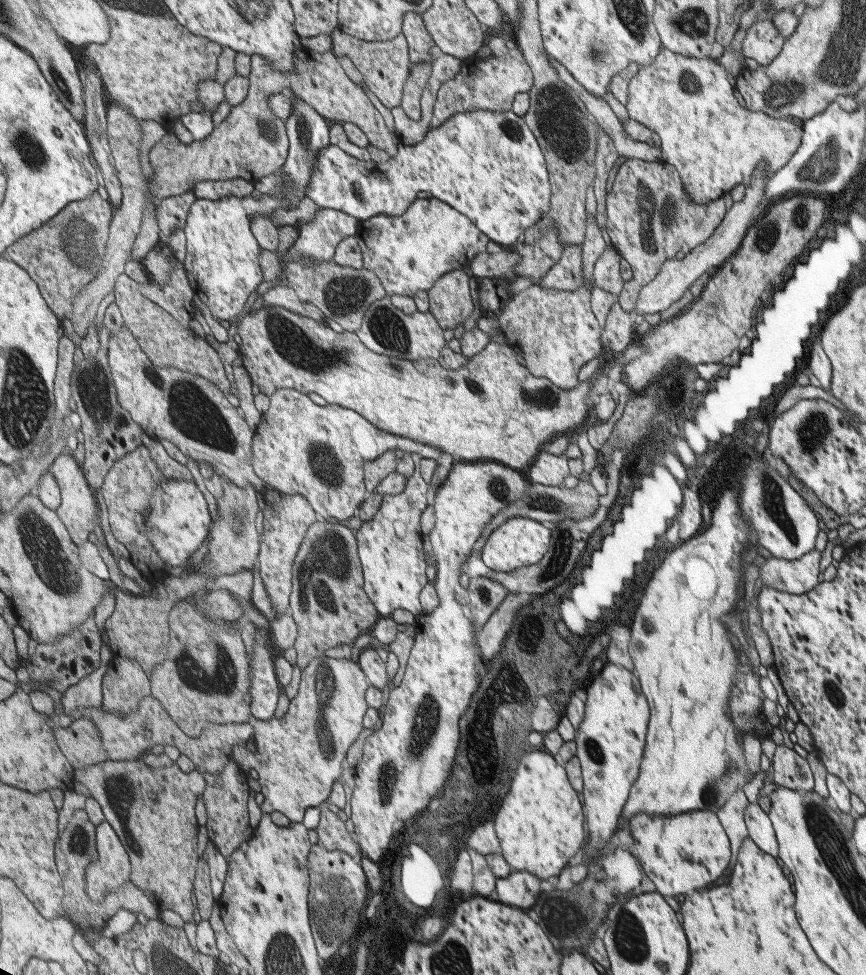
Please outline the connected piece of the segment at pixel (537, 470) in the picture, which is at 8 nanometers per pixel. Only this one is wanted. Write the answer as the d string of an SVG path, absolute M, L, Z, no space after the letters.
M540 451L530 467L524 470L527 480L537 485L559 487L563 483L563 479L569 475L567 459L564 454L555 456Z

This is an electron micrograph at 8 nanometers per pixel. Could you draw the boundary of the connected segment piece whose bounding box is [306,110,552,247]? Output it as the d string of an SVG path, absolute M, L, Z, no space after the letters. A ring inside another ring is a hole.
M475 110L460 112L447 123L432 128L423 142L405 145L399 141L399 154L390 156L385 162L375 163L351 156L339 145L331 144L318 154L311 165L311 180L307 184L306 196L312 198L321 209L331 208L346 212L362 223L377 216L401 216L418 200L419 192L430 192L433 197L443 199L474 221L488 240L503 247L517 243L525 228L533 226L552 207L549 190L549 173L538 142L525 126L519 115L510 110Z

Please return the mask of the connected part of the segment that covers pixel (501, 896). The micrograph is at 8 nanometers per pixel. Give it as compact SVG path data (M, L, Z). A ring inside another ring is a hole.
M511 870L505 878L495 881L495 900L522 910L535 904L541 892L541 879L527 871Z

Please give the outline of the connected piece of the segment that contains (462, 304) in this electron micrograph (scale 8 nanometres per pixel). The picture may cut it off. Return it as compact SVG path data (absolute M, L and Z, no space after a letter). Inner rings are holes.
M453 270L443 275L436 286L428 291L430 311L444 329L455 330L459 324L465 324L471 318L475 302L469 282L471 278L465 270Z

